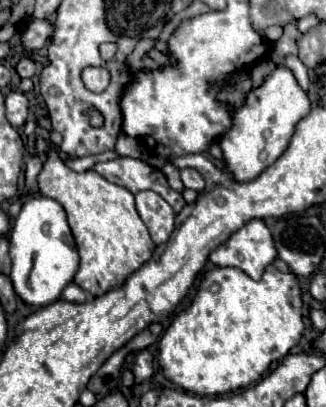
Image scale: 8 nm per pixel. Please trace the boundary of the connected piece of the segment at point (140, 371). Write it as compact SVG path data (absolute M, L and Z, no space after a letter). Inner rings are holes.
M142 350L136 360L134 360L134 366L132 366L132 374L134 374L134 382L140 384L144 380L148 380L152 376L152 354L148 350Z

